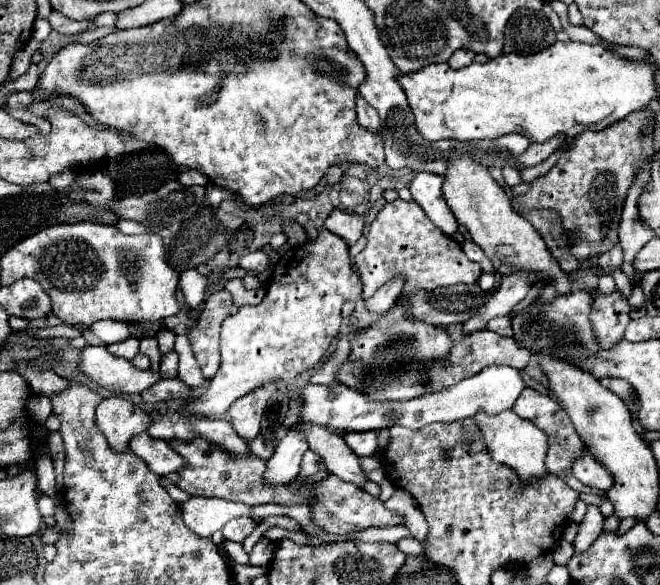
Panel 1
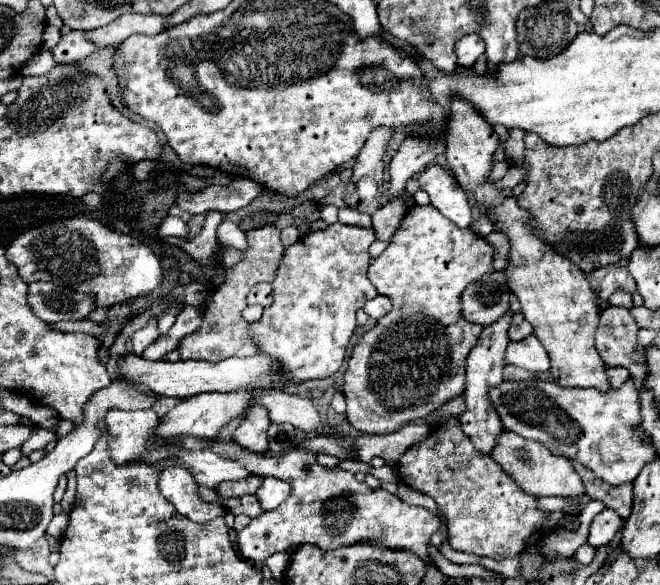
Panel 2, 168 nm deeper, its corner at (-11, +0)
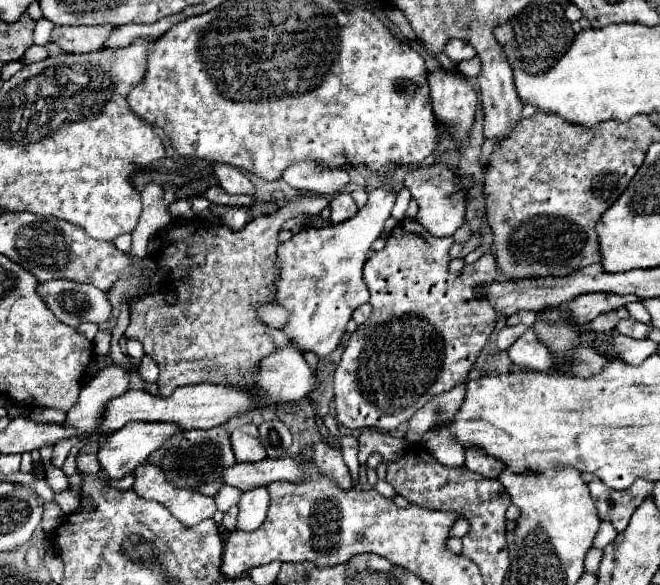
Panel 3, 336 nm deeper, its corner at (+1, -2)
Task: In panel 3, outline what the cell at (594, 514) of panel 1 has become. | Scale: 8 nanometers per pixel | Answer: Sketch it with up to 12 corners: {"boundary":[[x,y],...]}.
{"boundary":[[600,522],[594,548],[604,548],[616,538],[610,522]]}

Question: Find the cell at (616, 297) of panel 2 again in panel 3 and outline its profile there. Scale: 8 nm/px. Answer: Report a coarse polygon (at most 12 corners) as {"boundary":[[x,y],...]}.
{"boundary":[[626,308],[600,314],[592,324],[592,332],[614,330],[614,326],[628,318]]}

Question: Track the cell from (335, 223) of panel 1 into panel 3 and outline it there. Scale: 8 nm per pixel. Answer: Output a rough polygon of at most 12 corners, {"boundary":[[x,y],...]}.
{"boundary":[[338,194],[330,202],[334,224],[358,212],[350,194]]}

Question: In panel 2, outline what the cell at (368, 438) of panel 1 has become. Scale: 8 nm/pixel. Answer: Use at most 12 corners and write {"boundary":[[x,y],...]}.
{"boundary":[[414,206],[368,280],[392,310],[348,360],[346,418],[390,434],[466,388],[460,296],[494,246]]}

